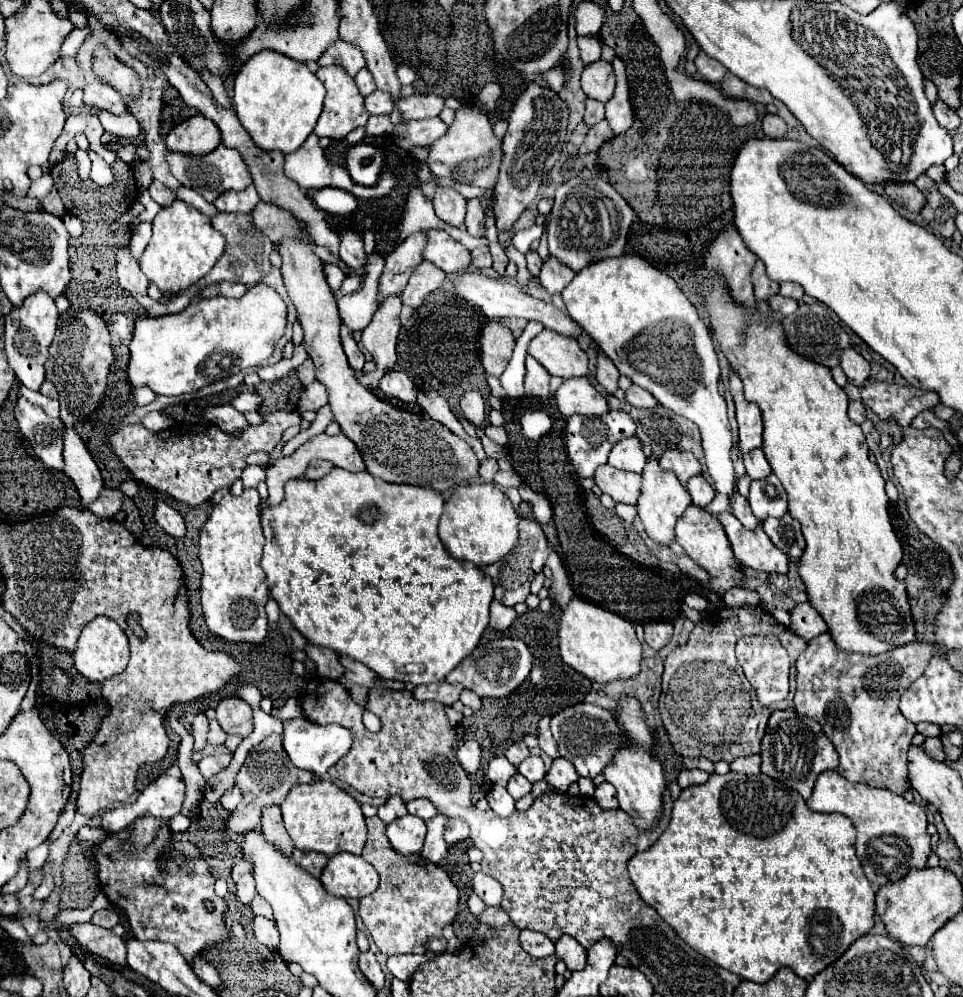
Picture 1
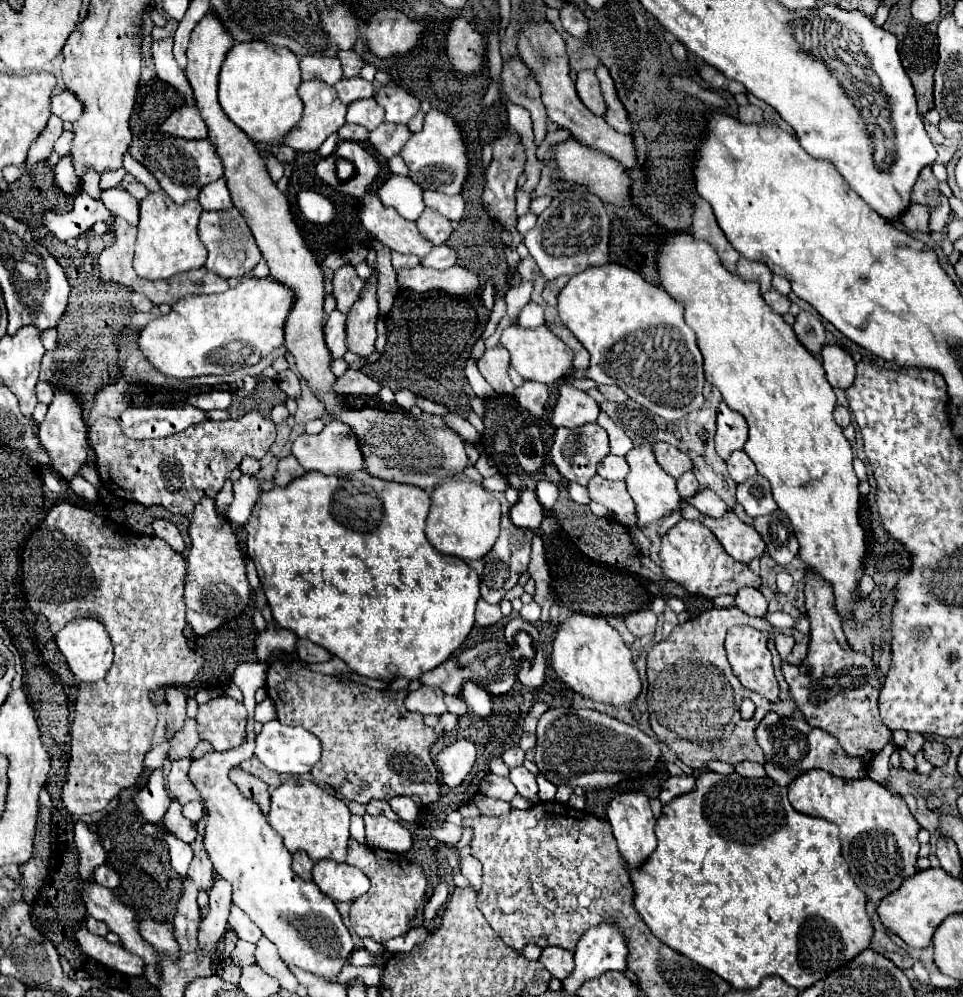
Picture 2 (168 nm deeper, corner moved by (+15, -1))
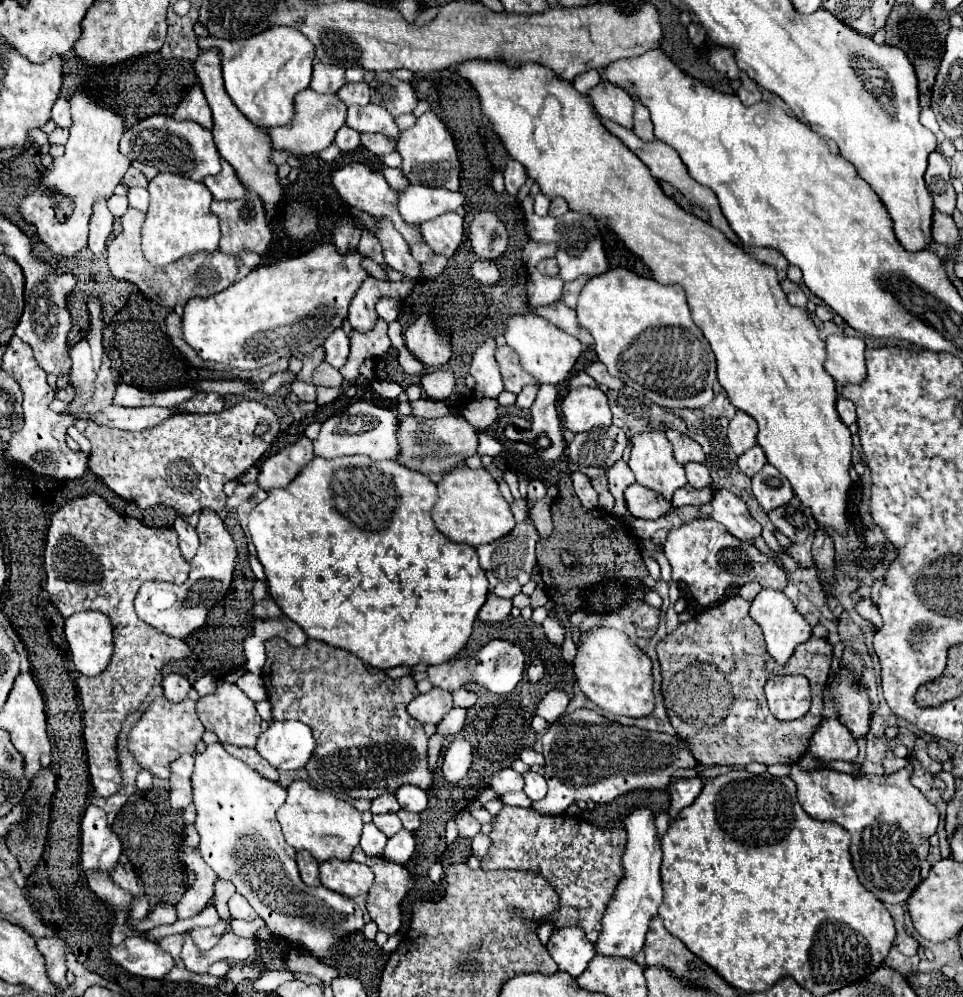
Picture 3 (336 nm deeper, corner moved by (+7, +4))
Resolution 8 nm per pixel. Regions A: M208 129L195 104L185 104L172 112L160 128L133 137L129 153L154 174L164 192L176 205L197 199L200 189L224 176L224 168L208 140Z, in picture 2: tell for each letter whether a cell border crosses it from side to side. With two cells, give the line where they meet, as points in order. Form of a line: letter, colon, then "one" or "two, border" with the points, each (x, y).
A: two, border (158, 129), (174, 136), (188, 139), (206, 138)

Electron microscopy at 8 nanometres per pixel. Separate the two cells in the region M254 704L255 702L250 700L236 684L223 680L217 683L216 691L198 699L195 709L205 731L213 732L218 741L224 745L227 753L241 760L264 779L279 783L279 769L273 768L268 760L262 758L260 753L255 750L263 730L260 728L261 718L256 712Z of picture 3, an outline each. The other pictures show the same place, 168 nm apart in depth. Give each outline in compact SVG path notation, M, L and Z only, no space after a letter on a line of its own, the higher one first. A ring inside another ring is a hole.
M223 680L217 683L216 691L198 699L195 709L205 731L213 732L222 745L256 749L263 730L260 728L261 718L254 704L236 684Z
M231 744L224 745L227 753L235 756L236 759L241 760L247 767L252 768L255 772L258 772L264 779L272 782L279 783L279 769L273 768L268 760L262 758L260 753L253 748L231 746Z

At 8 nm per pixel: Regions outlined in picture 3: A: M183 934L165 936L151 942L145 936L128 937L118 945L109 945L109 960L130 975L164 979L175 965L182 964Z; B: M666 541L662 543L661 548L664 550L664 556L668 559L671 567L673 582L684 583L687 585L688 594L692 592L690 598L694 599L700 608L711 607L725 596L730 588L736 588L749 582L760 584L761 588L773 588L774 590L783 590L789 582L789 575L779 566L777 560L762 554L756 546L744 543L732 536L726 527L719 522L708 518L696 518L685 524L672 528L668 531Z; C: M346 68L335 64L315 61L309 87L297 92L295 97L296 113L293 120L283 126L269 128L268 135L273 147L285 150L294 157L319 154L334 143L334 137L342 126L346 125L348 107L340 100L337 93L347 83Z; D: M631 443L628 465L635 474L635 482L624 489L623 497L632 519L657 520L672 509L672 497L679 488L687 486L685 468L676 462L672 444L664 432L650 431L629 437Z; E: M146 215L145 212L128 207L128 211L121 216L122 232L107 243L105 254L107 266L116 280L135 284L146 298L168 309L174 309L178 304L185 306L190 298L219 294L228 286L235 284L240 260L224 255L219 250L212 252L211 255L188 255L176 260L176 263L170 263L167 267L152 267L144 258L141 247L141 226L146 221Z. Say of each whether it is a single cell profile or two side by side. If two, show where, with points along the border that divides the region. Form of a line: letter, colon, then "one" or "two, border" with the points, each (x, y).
A: two, border (157, 941), (171, 955), (175, 964)
B: one
C: two, border (309, 87), (320, 93), (336, 93)
D: two, border (635, 482), (648, 487), (670, 502)
E: one

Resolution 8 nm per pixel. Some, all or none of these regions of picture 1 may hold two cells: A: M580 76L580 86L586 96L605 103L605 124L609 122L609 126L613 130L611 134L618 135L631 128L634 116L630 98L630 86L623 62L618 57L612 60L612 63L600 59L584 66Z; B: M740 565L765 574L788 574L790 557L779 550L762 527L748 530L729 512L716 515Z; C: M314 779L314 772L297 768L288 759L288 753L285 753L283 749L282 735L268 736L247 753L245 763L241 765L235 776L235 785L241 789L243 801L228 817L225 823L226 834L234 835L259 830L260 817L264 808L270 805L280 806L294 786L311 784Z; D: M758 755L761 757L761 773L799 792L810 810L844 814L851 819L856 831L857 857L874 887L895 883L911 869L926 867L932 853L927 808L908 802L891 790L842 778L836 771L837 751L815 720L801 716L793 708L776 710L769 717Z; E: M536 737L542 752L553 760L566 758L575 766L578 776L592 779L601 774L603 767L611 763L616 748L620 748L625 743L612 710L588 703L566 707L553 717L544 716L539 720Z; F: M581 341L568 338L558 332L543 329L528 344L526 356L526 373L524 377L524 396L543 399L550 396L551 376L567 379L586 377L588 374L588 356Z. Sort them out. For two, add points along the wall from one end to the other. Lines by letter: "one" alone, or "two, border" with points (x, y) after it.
A: two, border (612, 63), (615, 87), (606, 103)
B: one
C: one
D: two, border (835, 770), (825, 770), (816, 778), (810, 796), (806, 801)
E: two, border (551, 717), (549, 729), (560, 756)
F: two, border (528, 355), (532, 355), (550, 376)

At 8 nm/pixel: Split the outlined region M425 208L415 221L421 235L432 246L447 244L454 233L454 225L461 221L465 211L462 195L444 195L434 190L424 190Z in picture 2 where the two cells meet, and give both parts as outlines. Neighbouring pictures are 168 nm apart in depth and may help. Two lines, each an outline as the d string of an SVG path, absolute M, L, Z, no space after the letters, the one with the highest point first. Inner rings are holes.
M424 190L423 198L426 205L448 218L452 225L461 221L465 211L465 201L461 194L449 196L434 190Z
M430 206L422 211L415 222L421 235L430 241L432 246L447 244L454 233L452 222L441 213L435 212Z

